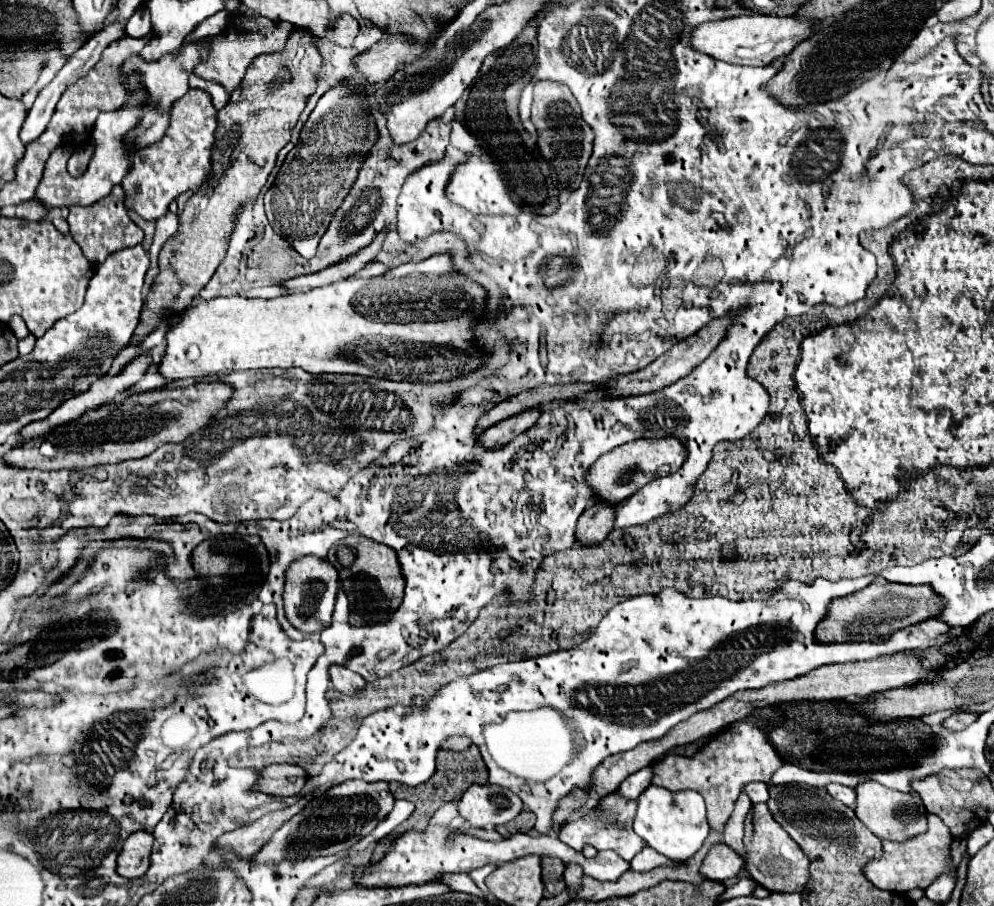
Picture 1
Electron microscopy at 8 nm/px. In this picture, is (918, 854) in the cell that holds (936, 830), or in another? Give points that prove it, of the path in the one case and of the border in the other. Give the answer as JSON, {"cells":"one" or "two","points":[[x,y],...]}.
{"cells":"one","points":[[926,841]]}

